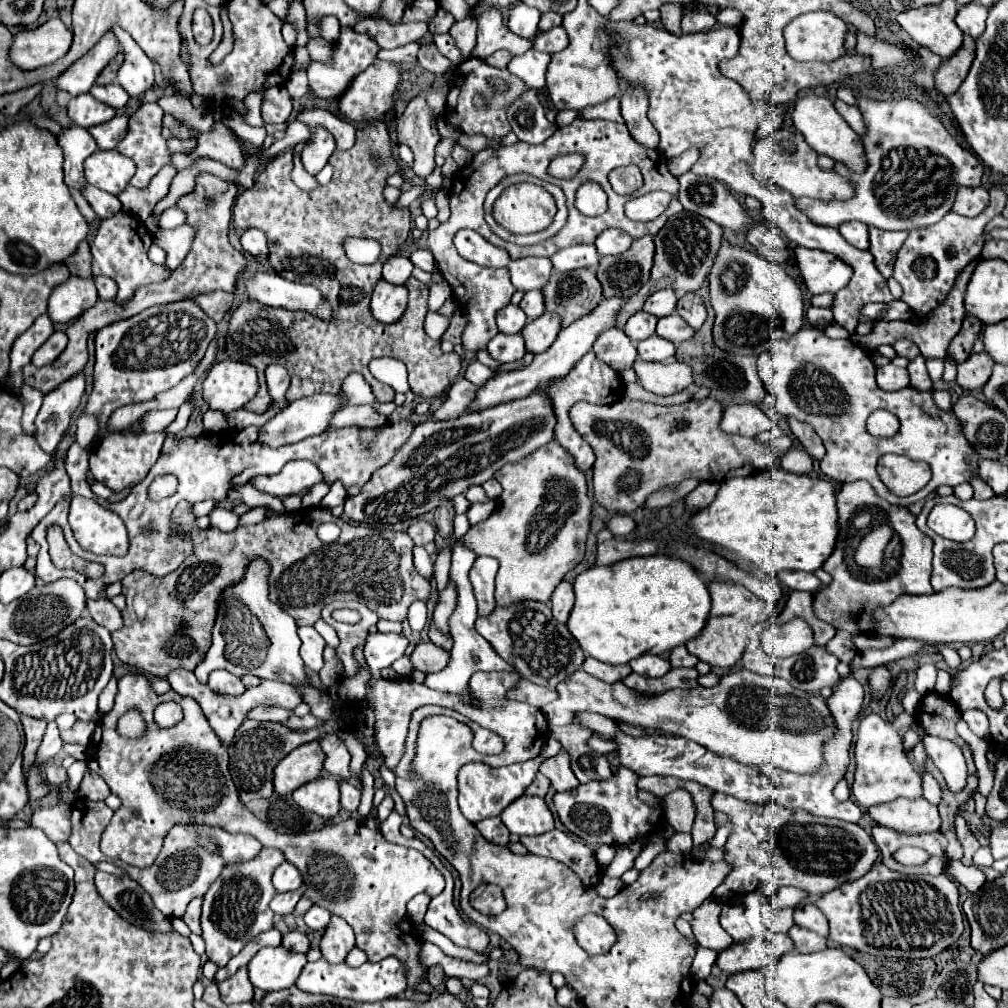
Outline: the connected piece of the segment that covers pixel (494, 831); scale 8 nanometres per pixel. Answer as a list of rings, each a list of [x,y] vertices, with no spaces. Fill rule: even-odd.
[[[487,818],[475,824],[477,830],[483,834],[485,840],[499,844],[499,846],[507,846],[509,844],[509,830],[507,826],[501,822],[501,818]]]

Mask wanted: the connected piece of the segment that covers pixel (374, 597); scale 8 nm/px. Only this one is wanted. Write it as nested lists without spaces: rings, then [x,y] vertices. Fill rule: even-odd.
[[[182,501],[172,514],[173,528],[179,528],[183,534],[195,538],[195,554],[179,566],[167,578],[151,578],[137,570],[123,578],[123,596],[127,600],[127,608],[123,610],[125,626],[111,634],[113,648],[117,658],[123,664],[129,664],[145,674],[153,674],[165,678],[175,668],[195,670],[195,666],[205,658],[211,646],[211,628],[215,622],[215,606],[223,586],[237,582],[243,576],[247,558],[263,556],[269,560],[273,572],[269,578],[269,596],[277,602],[289,616],[295,618],[297,624],[315,624],[321,608],[333,600],[357,600],[377,612],[379,618],[403,622],[407,618],[407,608],[415,600],[429,598],[429,582],[415,570],[413,566],[413,542],[405,532],[395,530],[375,530],[367,526],[355,526],[345,518],[335,518],[325,508],[301,508],[289,514],[275,514],[267,510],[267,520],[261,524],[237,528],[233,532],[221,532],[219,528],[199,528],[196,516],[191,512],[192,504]],[[323,522],[335,522],[341,528],[341,536],[333,544],[325,544],[317,538],[317,526]]]

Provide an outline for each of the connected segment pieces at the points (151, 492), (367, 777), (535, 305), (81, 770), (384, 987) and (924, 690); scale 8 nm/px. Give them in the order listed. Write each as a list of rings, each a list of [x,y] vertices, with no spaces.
[[[173,475],[157,477],[149,486],[148,495],[150,500],[159,501],[172,495],[178,485],[177,478]]]
[[[363,768],[363,779],[362,779],[362,796],[361,803],[358,808],[358,817],[357,820],[362,821],[366,818],[372,808],[373,796],[375,793],[374,790],[374,778]]]
[[[531,290],[531,292],[525,292],[519,308],[527,314],[529,320],[535,320],[539,318],[543,312],[545,312],[545,306],[543,306],[543,294],[541,290]]]
[[[76,760],[68,769],[68,776],[70,779],[69,789],[75,793],[79,789],[79,785],[84,777],[85,772],[88,770],[86,760]]]
[[[387,956],[377,964],[365,962],[359,968],[351,968],[347,964],[329,964],[325,958],[319,958],[317,962],[307,962],[295,982],[299,990],[311,992],[311,994],[329,994],[337,998],[349,998],[355,1002],[379,1002],[391,996],[397,996],[405,990],[405,978],[403,978],[403,966],[397,962],[395,956]]]
[[[925,664],[916,670],[916,690],[925,695],[934,690],[937,678],[937,668],[932,664]]]

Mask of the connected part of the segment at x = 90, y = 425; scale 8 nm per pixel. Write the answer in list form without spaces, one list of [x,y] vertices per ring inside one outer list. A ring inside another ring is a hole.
[[[79,416],[77,418],[77,442],[83,446],[83,448],[91,448],[93,446],[93,440],[95,440],[95,430],[97,430],[97,422],[91,420],[91,418],[85,418],[85,416]]]

